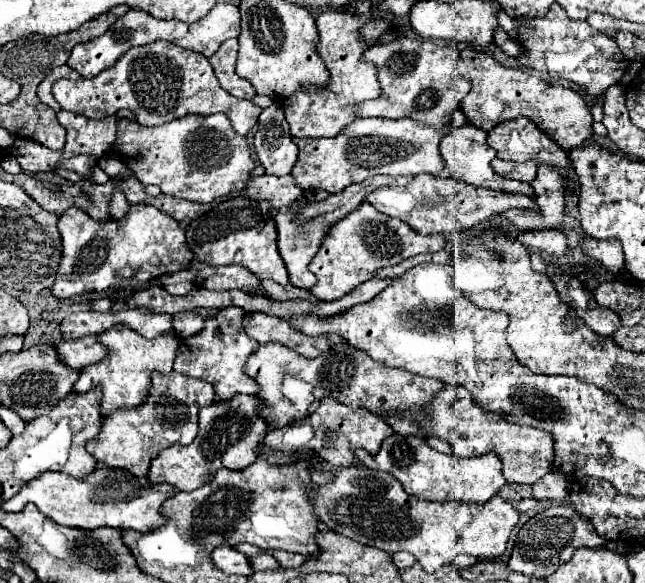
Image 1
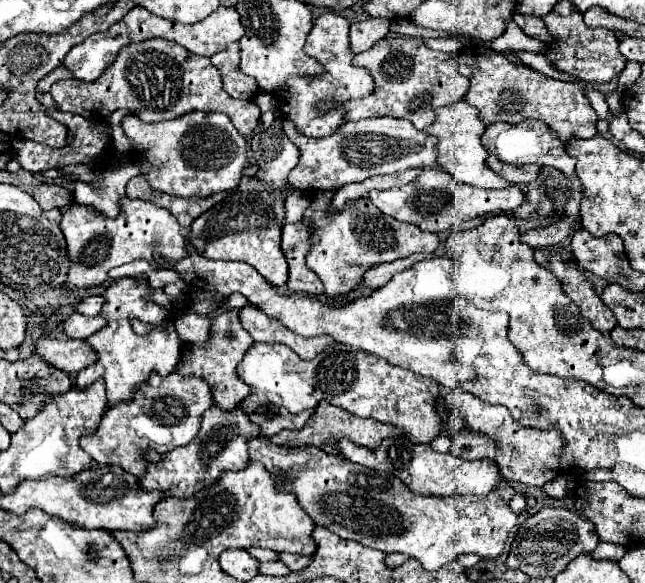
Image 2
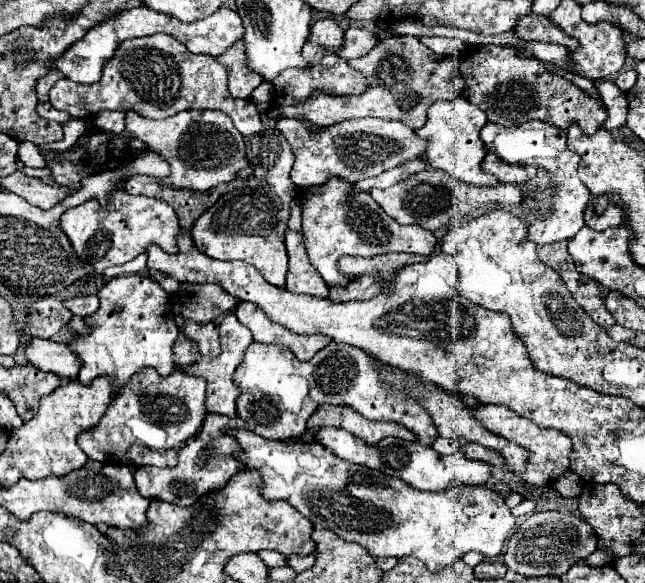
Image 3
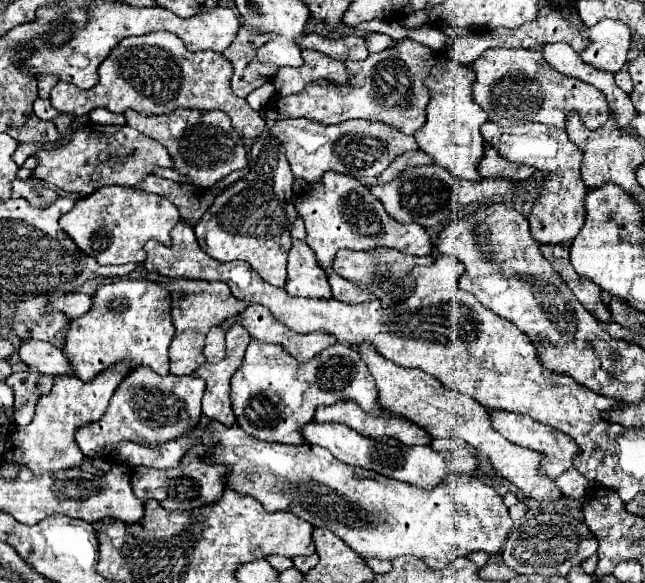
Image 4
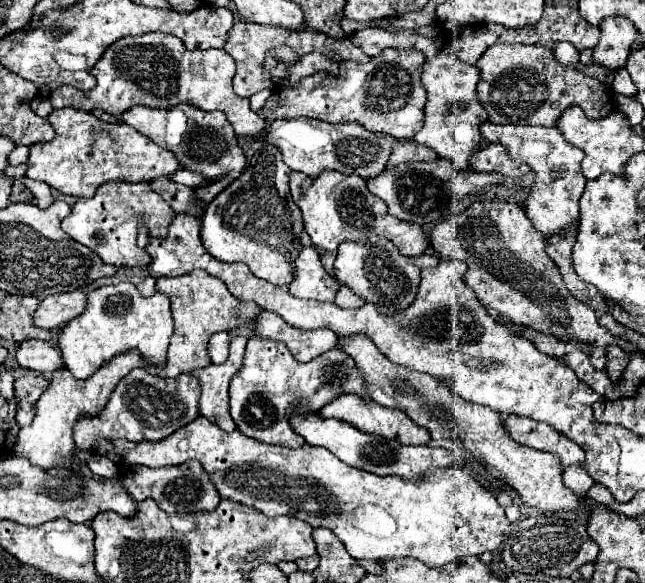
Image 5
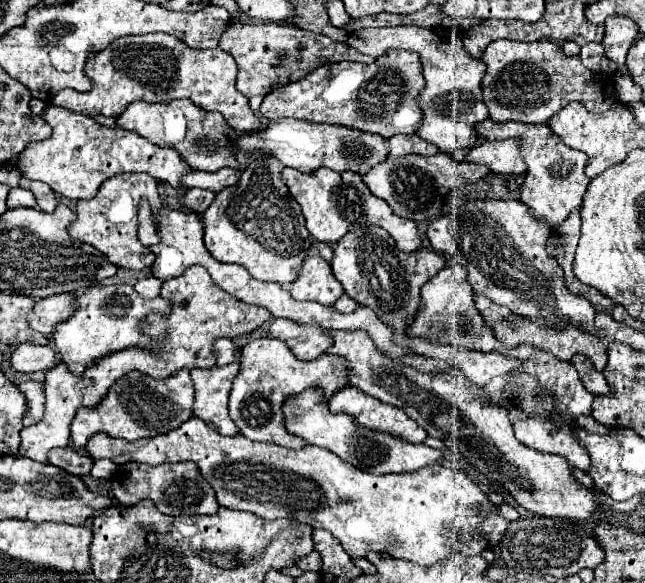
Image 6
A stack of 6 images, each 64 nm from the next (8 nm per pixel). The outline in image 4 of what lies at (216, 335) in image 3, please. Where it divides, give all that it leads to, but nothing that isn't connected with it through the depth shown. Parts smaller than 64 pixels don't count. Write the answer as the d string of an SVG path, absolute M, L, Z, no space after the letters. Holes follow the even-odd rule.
M212 328L206 336L206 348L204 348L208 362L220 362L224 358L224 330Z

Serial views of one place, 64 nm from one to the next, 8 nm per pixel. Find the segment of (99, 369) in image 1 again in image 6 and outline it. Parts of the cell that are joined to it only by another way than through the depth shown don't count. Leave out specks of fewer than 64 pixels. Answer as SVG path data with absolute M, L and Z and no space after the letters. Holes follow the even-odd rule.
M96 284L92 288L88 288L86 292L76 296L76 312L56 324L54 332L52 332L52 340L56 346L56 352L60 354L60 360L64 360L64 364L70 368L72 374L80 376L92 362L130 348L130 346L140 346L140 348L156 348L156 342L148 336L144 336L140 332L140 322L148 312L168 312L170 302L162 296L152 298L152 300L144 300L136 294L136 290L132 286L126 284L118 284L118 286L102 286Z

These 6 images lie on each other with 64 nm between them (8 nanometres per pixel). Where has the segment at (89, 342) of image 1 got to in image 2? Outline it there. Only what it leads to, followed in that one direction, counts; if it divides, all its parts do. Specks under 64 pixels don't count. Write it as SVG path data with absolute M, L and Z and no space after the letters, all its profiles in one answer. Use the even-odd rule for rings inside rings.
M42 336L34 342L36 356L66 374L78 374L82 368L96 360L96 352L84 340L58 340Z

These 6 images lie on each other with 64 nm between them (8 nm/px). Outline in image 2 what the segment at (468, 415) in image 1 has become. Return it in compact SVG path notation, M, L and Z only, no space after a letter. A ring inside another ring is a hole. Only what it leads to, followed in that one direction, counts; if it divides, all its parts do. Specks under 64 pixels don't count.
M456 388L450 394L444 394L444 404L440 406L440 414L444 412L460 412L466 422L468 430L454 438L454 454L466 460L492 460L498 464L500 473L506 479L522 482L528 486L542 488L546 482L558 476L560 472L560 452L564 450L564 438L560 432L554 430L536 430L516 424L512 420L508 408L504 406L490 406L478 400L476 396Z

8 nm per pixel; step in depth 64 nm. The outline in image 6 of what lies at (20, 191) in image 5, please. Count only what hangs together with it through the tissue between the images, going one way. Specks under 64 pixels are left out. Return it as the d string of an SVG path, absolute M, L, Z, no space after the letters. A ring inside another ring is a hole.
M12 188L6 198L6 206L8 208L36 208L36 198L28 190Z

